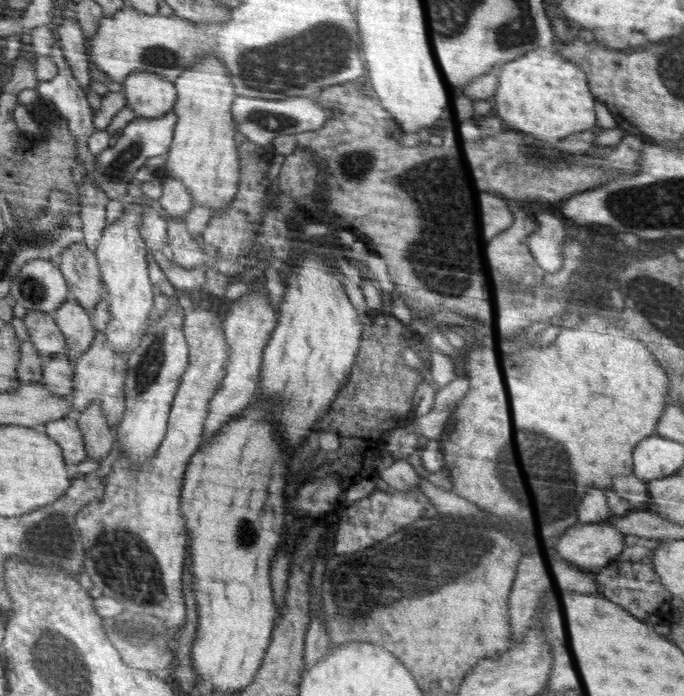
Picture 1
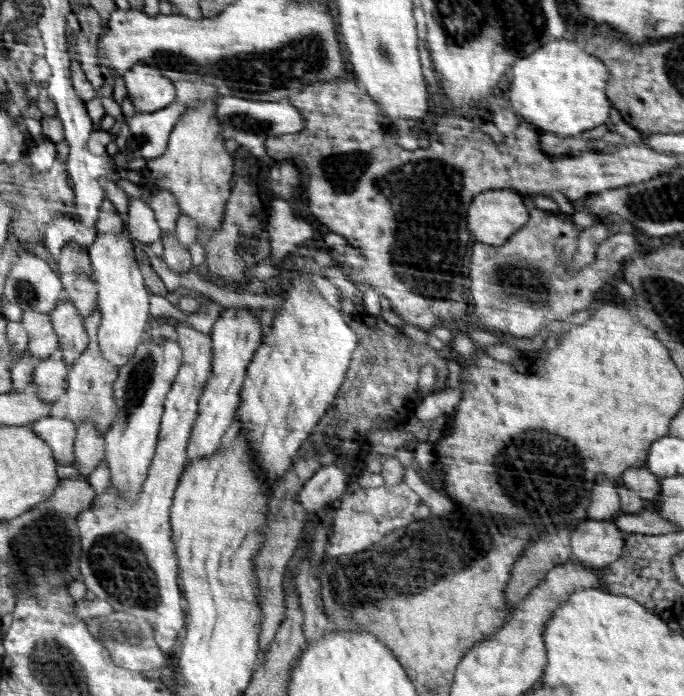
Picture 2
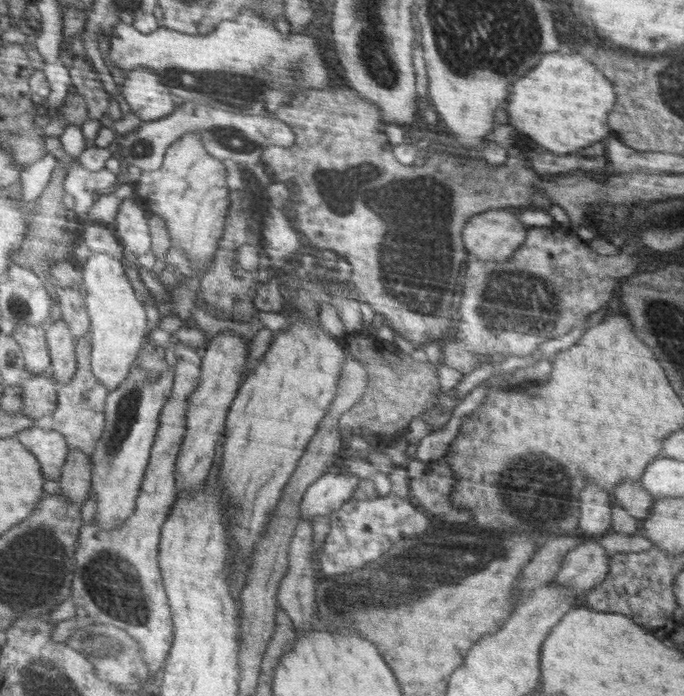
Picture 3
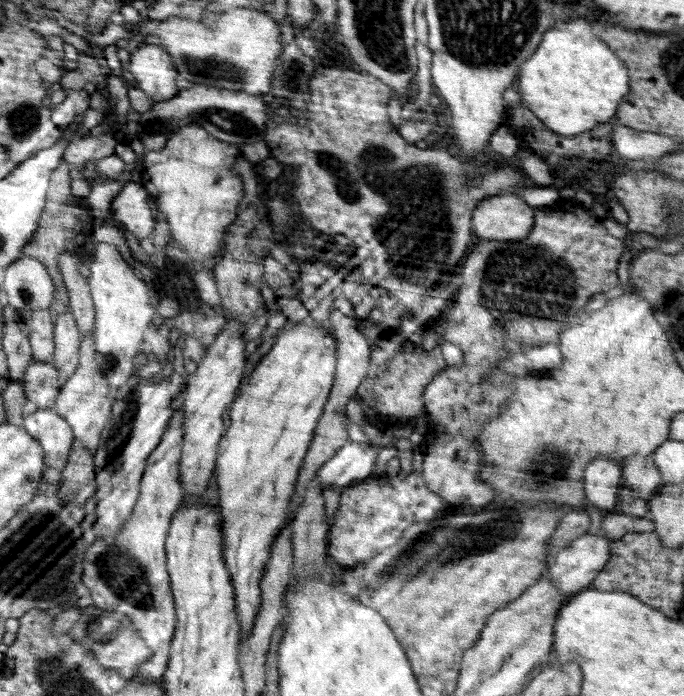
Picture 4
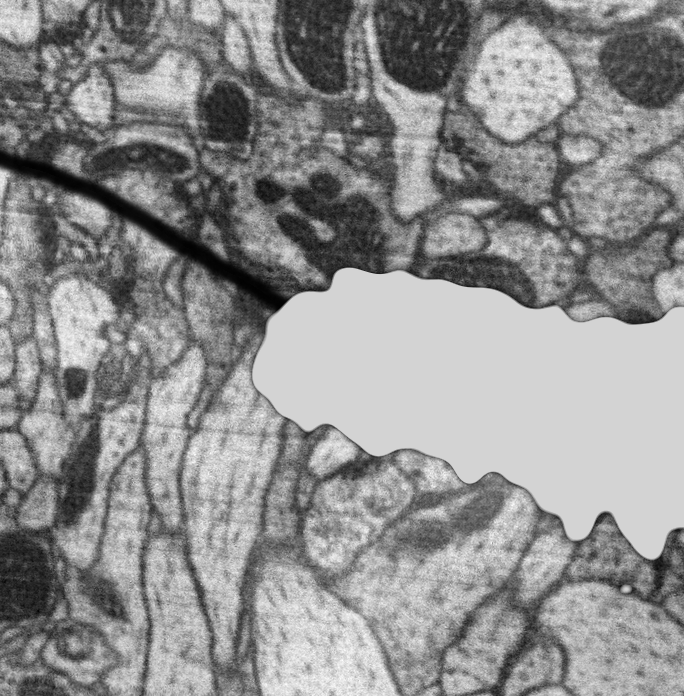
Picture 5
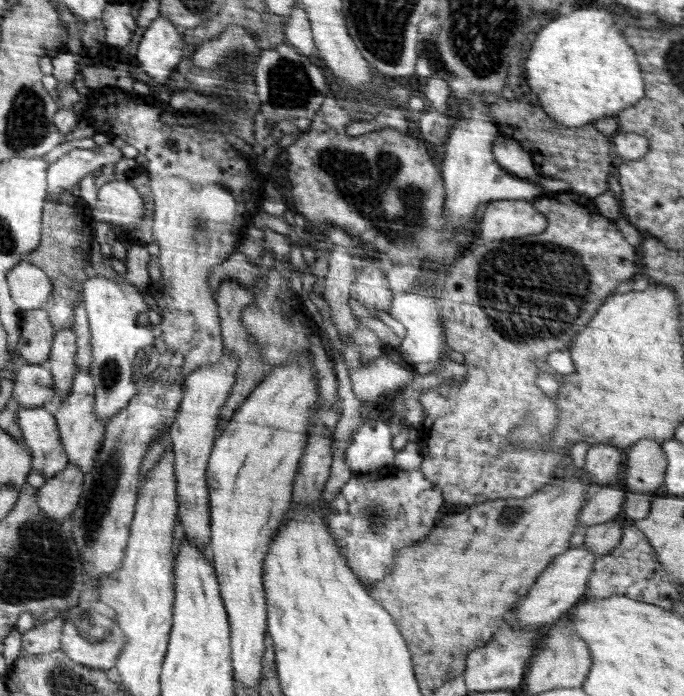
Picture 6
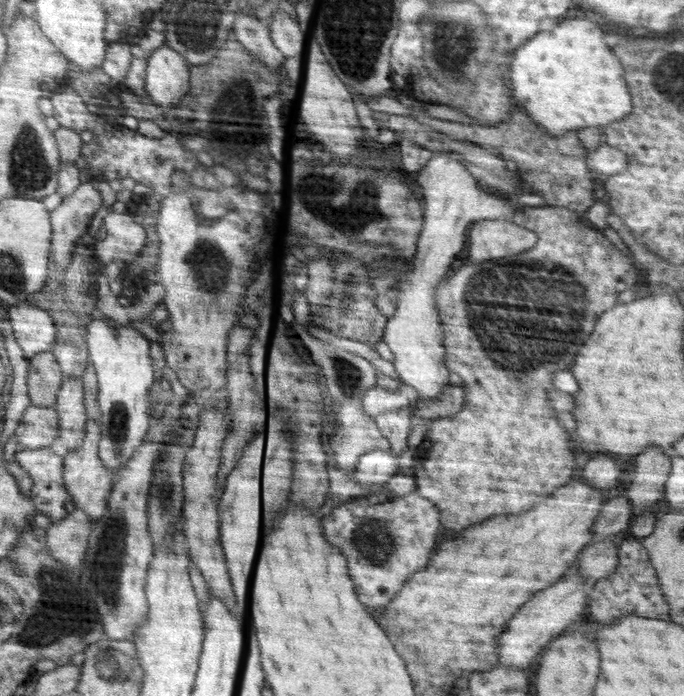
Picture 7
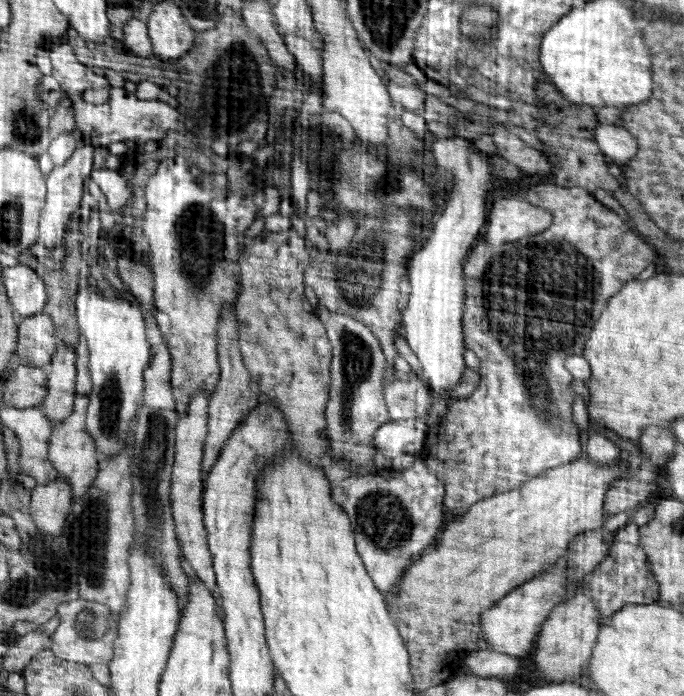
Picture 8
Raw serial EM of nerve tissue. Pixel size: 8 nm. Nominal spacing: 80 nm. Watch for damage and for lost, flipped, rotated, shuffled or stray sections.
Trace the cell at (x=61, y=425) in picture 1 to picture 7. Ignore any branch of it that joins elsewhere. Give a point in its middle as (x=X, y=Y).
(x=51, y=497)

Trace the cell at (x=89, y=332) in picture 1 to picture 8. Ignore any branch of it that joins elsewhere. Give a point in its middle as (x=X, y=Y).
(x=58, y=405)

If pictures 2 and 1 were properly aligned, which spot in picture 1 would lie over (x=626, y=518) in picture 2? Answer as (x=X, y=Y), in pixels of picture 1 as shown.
(x=615, y=521)

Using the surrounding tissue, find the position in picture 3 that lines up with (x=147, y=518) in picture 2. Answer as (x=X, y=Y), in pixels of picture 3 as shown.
(x=139, y=533)

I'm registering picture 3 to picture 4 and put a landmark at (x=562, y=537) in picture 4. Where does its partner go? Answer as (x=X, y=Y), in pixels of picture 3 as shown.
(x=554, y=555)

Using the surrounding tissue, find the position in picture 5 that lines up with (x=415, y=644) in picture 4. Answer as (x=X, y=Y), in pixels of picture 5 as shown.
(x=392, y=645)

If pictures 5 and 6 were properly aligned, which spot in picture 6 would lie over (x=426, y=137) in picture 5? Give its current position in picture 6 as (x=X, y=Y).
(x=484, y=121)

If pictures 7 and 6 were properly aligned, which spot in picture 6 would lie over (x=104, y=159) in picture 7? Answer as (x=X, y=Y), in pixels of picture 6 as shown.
(x=100, y=120)

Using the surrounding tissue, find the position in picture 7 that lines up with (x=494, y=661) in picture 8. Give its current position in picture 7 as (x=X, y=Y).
(x=498, y=681)

